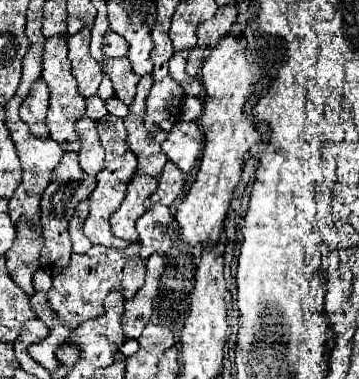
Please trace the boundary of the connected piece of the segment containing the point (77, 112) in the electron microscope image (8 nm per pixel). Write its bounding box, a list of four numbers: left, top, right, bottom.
[41,36,85,152]

